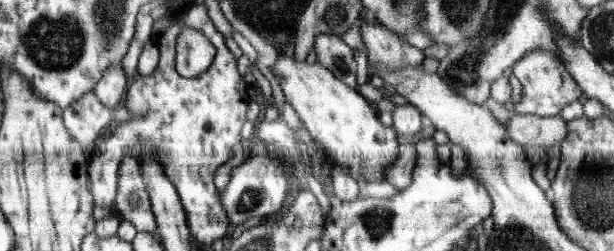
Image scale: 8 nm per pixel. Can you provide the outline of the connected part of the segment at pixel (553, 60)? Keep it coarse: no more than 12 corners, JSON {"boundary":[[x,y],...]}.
{"boundary":[[528,51],[514,76],[513,113],[560,116],[583,94],[560,59]]}

